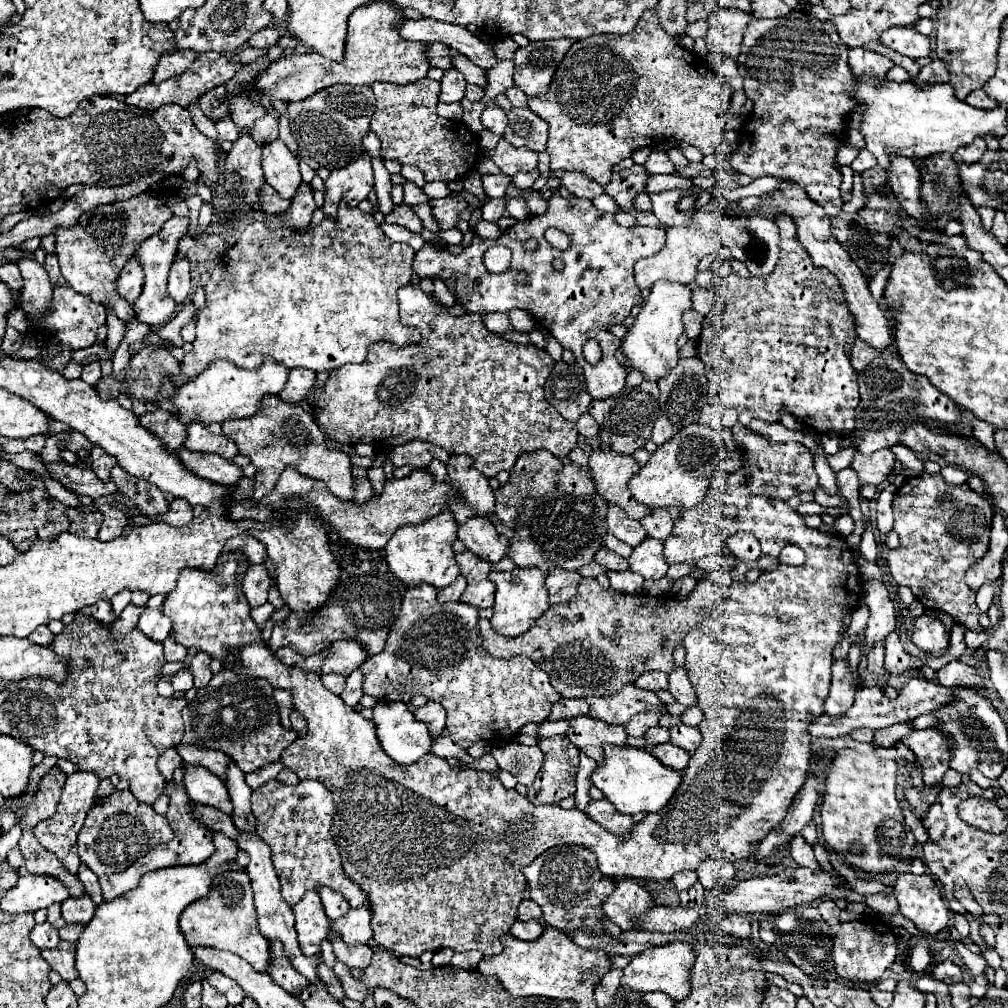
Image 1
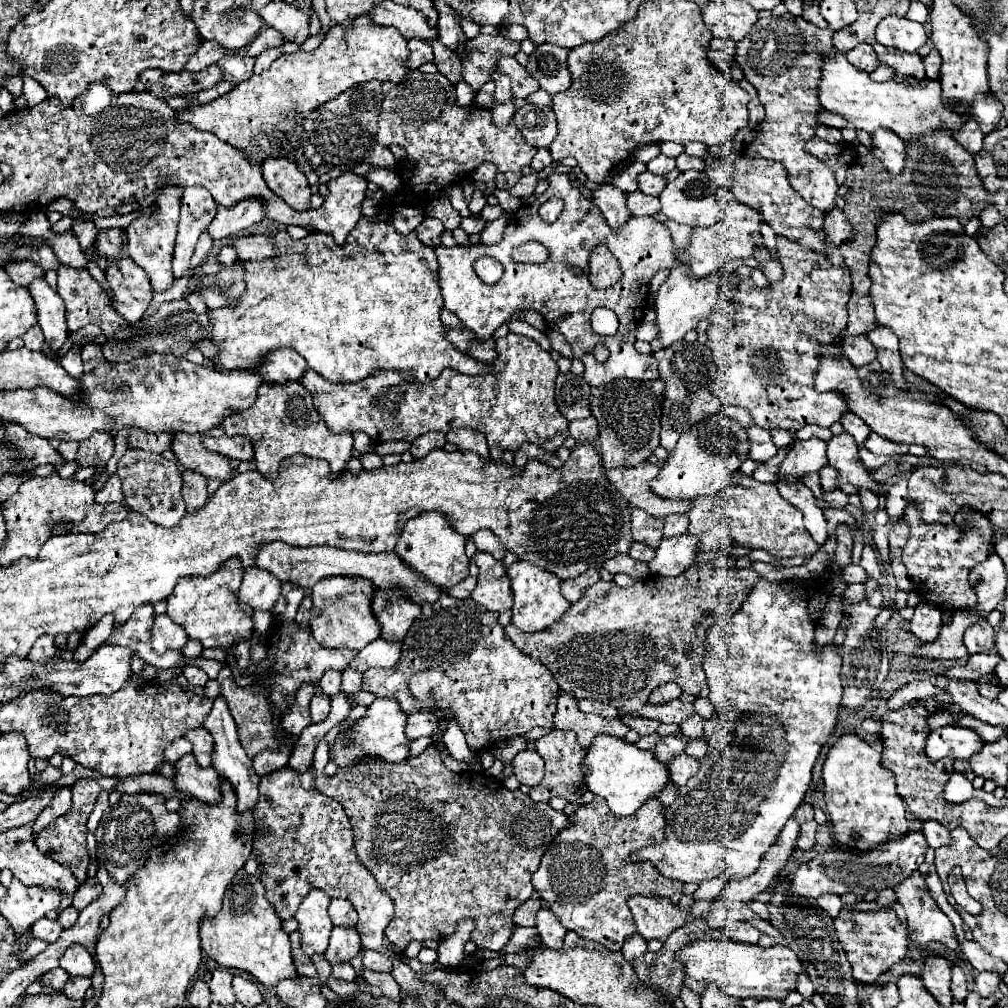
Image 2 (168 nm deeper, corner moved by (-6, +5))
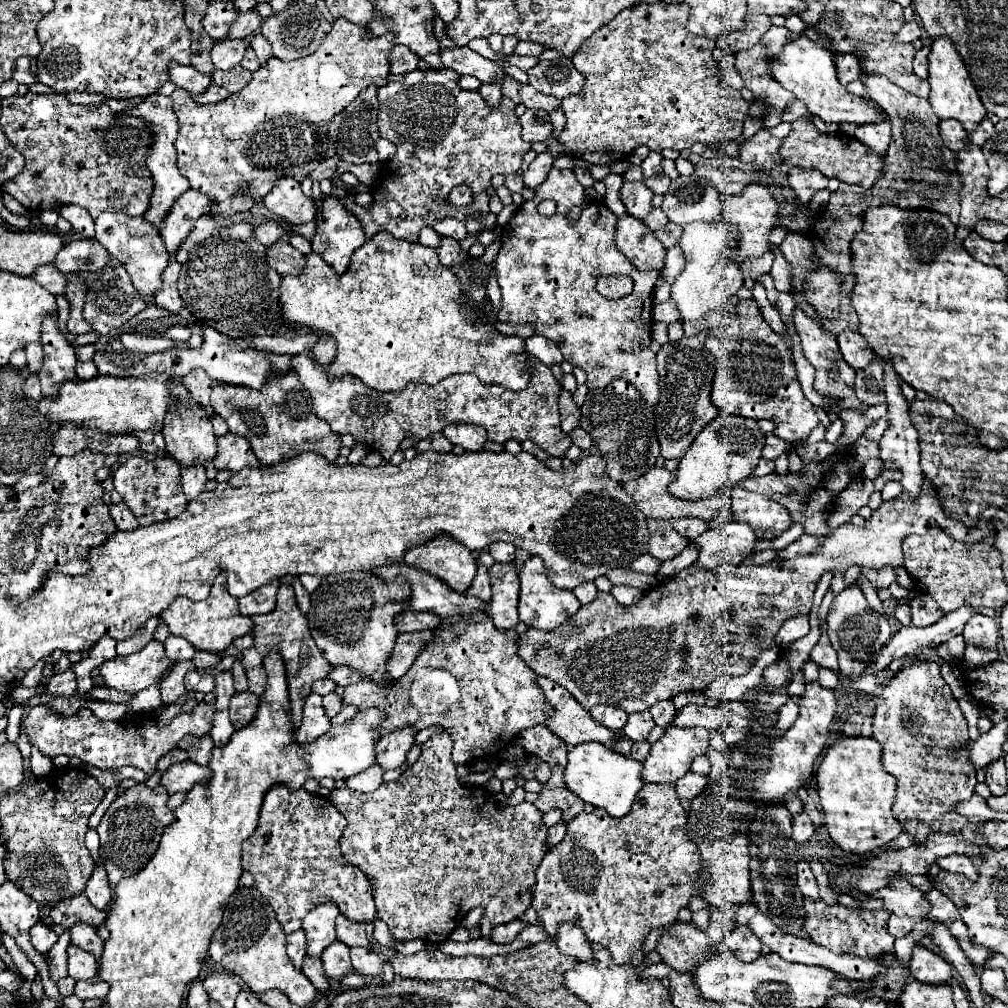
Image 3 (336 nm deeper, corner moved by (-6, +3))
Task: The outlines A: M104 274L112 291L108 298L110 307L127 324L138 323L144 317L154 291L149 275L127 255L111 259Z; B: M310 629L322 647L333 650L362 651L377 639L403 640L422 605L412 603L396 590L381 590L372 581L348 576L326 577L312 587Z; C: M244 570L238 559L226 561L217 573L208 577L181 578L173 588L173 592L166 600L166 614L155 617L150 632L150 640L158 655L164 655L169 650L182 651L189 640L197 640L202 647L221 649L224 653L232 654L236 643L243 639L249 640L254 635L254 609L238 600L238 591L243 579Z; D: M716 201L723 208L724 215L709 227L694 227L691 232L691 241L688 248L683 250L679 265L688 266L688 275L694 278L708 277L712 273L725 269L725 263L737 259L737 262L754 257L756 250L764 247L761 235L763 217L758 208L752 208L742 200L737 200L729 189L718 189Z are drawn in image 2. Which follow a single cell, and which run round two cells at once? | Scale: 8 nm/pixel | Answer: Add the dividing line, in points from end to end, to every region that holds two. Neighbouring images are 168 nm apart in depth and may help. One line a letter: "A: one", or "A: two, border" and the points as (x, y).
A: one
B: two, border (376, 588), (372, 595), (371, 608), (376, 621), (380, 625), (381, 637)
C: two, border (166, 613), (184, 630), (190, 639)
D: one

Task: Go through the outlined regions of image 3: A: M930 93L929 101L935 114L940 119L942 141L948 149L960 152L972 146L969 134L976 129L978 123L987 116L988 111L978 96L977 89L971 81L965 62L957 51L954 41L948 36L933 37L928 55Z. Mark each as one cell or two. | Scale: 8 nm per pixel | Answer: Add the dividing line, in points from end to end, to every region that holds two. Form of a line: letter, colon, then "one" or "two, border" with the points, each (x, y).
A: two, border (940, 120), (954, 118), (968, 134)

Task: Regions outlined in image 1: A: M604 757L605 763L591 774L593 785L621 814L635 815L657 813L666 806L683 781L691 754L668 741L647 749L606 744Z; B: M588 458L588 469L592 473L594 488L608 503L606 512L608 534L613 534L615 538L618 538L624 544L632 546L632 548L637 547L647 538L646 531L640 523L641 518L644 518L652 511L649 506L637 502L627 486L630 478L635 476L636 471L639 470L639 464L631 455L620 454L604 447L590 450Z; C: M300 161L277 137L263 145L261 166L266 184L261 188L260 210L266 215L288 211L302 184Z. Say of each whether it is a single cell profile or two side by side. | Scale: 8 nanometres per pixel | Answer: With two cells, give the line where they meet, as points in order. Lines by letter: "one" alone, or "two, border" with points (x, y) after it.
A: two, border (649, 748), (666, 765), (674, 769), (683, 770)
B: two, border (608, 503), (618, 505), (632, 519), (639, 521)
C: two, border (266, 184), (268, 183), (282, 197), (291, 199)

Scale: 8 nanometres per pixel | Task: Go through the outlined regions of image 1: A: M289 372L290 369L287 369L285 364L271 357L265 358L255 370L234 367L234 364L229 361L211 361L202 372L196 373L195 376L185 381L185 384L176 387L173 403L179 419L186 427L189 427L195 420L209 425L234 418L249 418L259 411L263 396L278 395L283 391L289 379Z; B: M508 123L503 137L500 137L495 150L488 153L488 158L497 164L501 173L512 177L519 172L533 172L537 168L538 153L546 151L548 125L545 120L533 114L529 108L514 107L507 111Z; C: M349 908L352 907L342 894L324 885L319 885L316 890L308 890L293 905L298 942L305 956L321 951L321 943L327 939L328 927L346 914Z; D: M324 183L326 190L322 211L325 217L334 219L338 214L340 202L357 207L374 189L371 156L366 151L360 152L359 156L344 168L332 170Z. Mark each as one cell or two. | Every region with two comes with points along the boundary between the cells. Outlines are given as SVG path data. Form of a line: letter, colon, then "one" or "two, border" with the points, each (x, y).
A: one
B: two, border (503, 137), (517, 147), (530, 148), (537, 153)
C: two, border (317, 889), (316, 892), (320, 897), (322, 910), (330, 923)
D: one

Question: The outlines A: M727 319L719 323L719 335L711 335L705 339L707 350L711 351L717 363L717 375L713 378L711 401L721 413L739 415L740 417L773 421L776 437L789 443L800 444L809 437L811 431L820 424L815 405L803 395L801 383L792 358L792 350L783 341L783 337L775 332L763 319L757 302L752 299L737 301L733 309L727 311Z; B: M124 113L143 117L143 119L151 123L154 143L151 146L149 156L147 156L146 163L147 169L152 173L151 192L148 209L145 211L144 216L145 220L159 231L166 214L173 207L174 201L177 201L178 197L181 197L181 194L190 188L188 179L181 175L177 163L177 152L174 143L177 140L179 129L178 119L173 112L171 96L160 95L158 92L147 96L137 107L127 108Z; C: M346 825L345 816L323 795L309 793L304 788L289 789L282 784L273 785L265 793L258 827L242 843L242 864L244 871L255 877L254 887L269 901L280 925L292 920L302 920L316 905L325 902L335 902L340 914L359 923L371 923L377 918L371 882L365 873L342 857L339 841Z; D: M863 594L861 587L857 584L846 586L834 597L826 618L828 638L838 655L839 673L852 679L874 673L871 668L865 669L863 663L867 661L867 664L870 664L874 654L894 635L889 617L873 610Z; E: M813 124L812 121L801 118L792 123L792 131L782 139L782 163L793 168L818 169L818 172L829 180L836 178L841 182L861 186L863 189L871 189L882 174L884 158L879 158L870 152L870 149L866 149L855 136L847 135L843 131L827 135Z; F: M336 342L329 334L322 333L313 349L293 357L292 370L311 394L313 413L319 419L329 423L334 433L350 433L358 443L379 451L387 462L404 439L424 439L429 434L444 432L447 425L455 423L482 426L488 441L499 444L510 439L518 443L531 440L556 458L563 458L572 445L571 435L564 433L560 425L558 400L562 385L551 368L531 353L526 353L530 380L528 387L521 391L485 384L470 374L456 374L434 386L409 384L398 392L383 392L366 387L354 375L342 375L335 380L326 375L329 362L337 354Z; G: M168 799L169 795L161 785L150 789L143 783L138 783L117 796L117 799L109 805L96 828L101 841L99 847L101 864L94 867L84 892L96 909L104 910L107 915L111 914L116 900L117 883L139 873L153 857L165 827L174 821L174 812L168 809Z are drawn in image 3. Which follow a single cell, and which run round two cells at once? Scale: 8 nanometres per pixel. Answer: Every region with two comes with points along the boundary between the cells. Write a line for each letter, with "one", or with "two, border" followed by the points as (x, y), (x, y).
A: one
B: one
C: one
D: one
E: one
F: one
G: two, border (101, 863), (105, 869), (111, 890), (111, 896), (104, 909)

